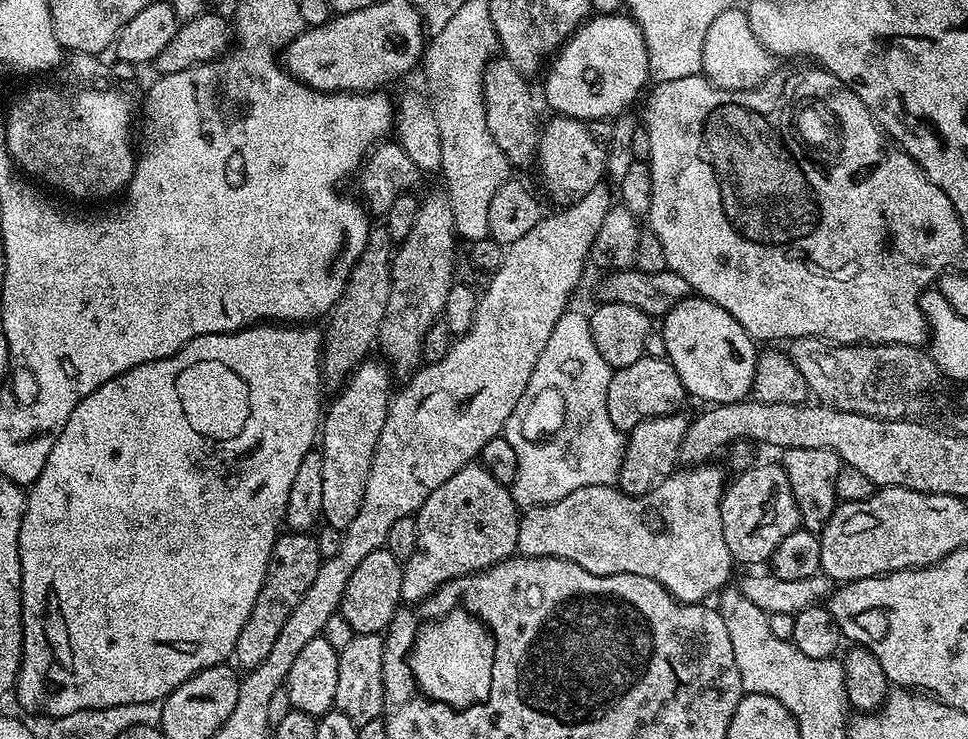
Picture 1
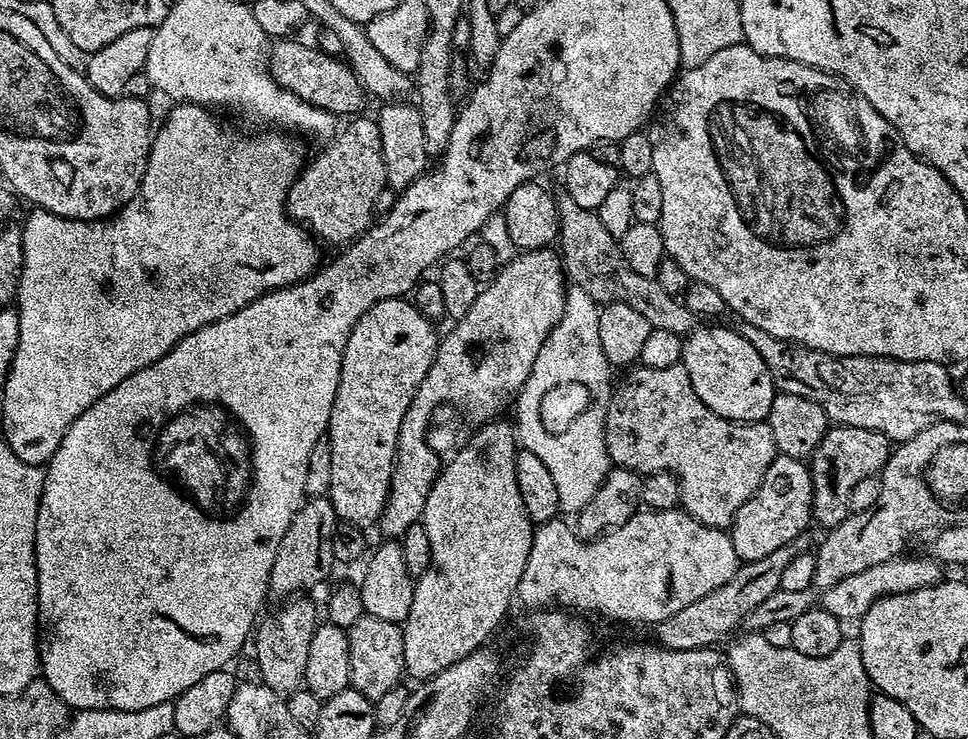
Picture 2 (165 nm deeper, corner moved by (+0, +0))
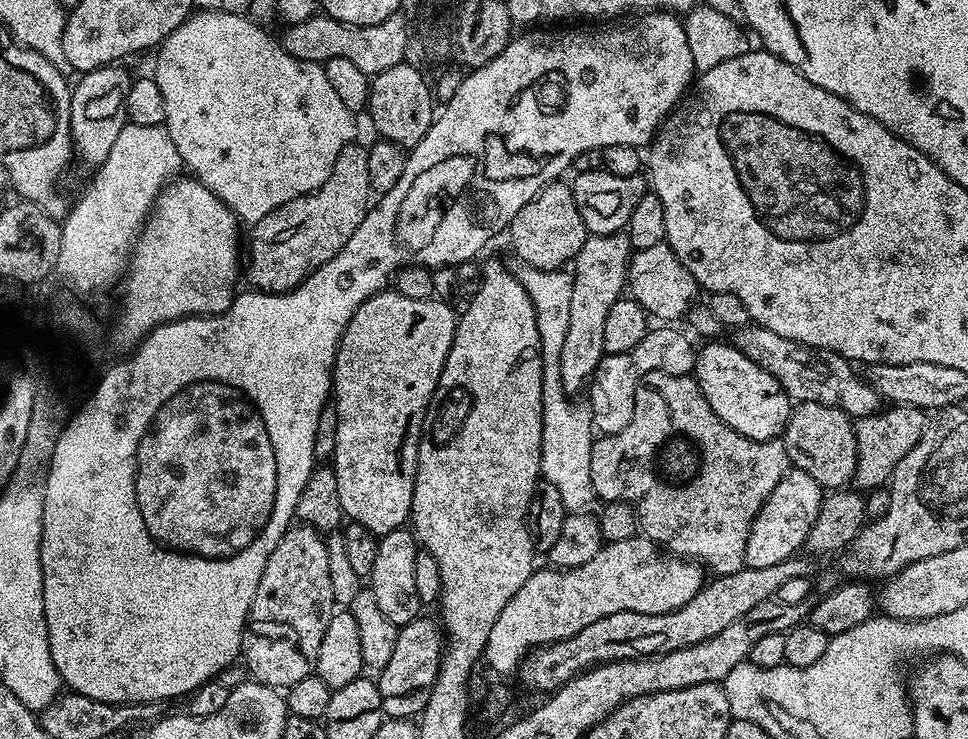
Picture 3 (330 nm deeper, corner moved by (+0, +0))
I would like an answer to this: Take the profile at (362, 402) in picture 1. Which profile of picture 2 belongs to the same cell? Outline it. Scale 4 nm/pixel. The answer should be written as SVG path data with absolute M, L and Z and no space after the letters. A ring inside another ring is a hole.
M397 298L370 306L370 310L358 318L354 330L350 330L326 433L330 450L330 484L326 495L336 511L337 521L365 526L375 525L380 519L384 503L388 501L388 483L392 477L392 463L396 461L402 418L436 356L438 332L436 336L432 328L435 328L433 323L421 315L411 299Z

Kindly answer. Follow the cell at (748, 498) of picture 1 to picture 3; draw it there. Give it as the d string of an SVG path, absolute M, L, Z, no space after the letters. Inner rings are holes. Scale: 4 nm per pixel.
M792 468L774 490L770 490L770 498L758 510L754 522L750 526L750 538L746 540L745 565L750 568L765 568L780 564L783 560L791 560L796 551L804 548L806 538L810 534L810 526L820 513L820 504L824 501L825 489L820 487L810 474L800 468Z

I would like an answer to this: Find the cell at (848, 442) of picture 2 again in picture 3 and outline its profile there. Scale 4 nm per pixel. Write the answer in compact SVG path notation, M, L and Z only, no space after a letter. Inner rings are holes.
M888 406L873 416L859 417L854 424L858 446L855 487L860 490L885 487L892 479L894 466L898 466L898 462L902 462L902 458L906 458L914 446L918 446L918 438L922 438L925 423L924 409L905 406Z

